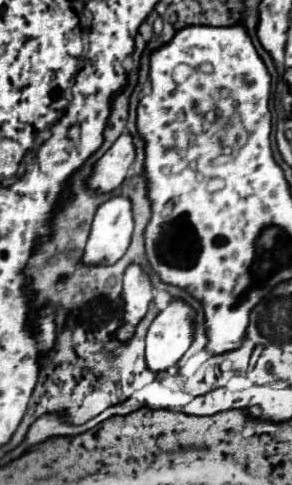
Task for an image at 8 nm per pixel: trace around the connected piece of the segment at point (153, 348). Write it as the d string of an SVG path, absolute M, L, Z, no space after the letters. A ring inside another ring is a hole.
M178 297L154 317L146 335L146 363L150 369L162 371L180 361L194 341L194 321L194 307Z

